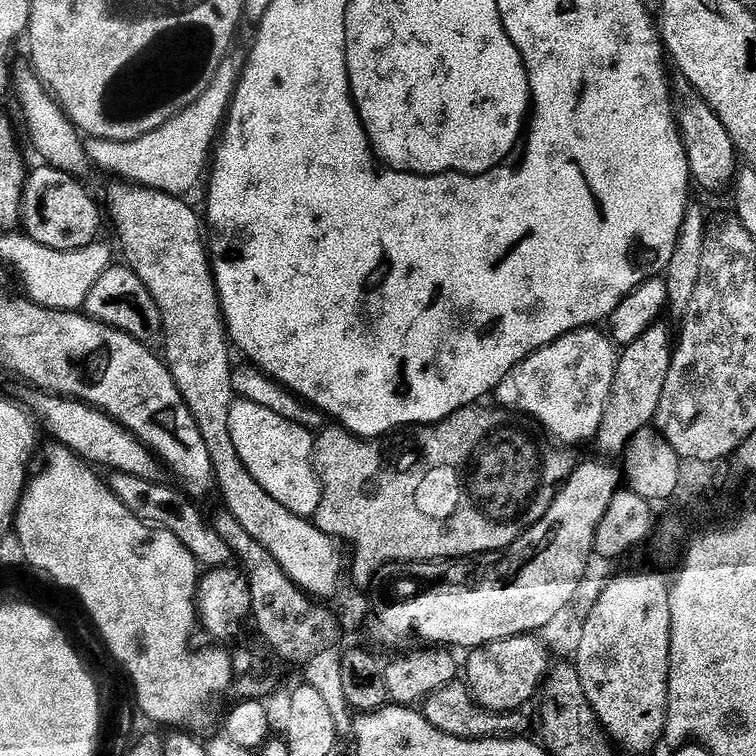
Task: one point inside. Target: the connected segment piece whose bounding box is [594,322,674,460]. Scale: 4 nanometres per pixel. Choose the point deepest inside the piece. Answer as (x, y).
(642, 367)

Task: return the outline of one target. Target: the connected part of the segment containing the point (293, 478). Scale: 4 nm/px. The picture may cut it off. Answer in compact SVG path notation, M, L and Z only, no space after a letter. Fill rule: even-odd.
M241 398L231 406L229 432L243 464L258 484L292 513L313 517L320 498L320 484L312 466L313 433L303 425L283 421L282 416L254 401Z

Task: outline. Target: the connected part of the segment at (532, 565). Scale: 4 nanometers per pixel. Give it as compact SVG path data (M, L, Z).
M594 460L575 465L560 485L550 510L503 553L508 564L504 568L495 565L492 578L496 584L488 583L488 588L480 588L480 592L452 592L452 600L444 600L444 608L452 604L452 612L444 612L444 620L436 620L436 616L428 620L428 612L420 612L420 608L408 612L408 629L416 624L424 632L424 642L432 646L473 650L499 640L539 633L558 610L571 605L584 580L588 559L593 559L598 524L610 500L622 488L621 473Z

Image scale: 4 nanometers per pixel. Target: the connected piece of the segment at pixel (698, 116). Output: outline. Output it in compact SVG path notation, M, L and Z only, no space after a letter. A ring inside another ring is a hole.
M675 73L671 81L672 97L676 105L676 119L686 148L690 175L693 183L708 191L718 192L730 182L738 156L732 139L726 133L720 119L710 110L708 104L693 88L685 75Z

